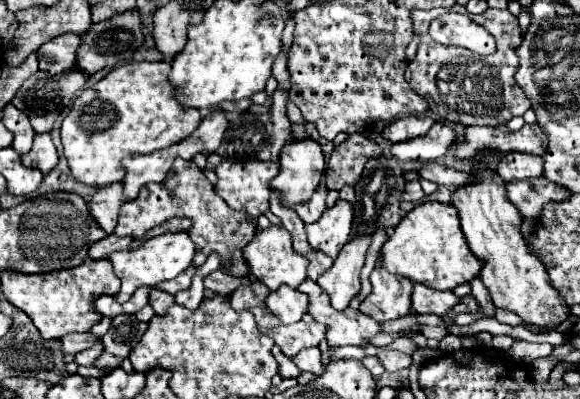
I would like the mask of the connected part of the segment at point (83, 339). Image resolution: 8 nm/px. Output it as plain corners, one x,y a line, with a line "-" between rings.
71,333
71,335
65,335
61,337
61,349
63,353
79,353
79,351
85,351
89,347
95,345
95,337
91,333

